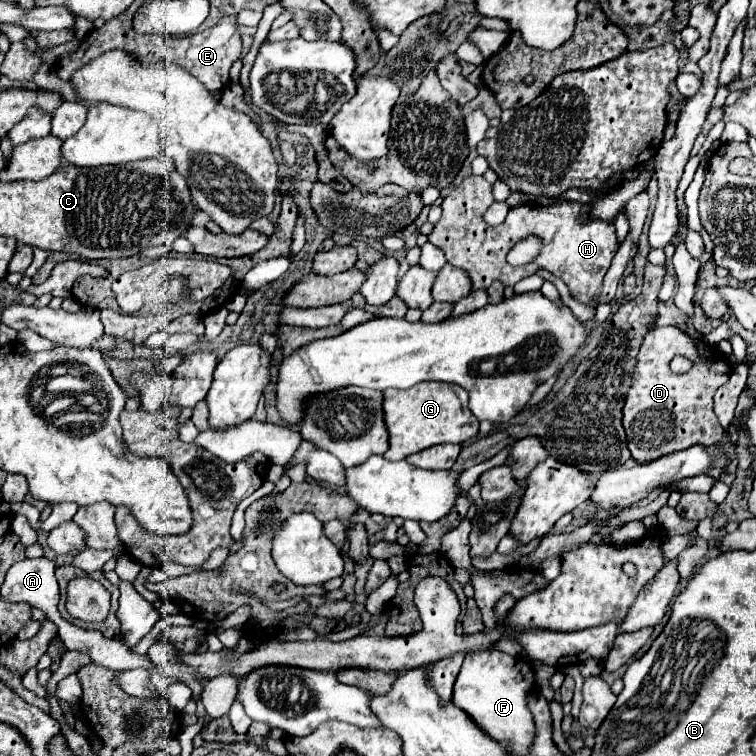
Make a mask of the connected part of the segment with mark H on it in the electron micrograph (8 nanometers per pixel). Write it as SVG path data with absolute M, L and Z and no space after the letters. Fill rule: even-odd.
M468 176L458 188L454 188L442 202L442 218L434 224L428 240L442 248L446 260L468 272L472 280L472 290L490 288L494 280L500 280L504 286L516 286L522 278L536 274L538 268L552 272L562 278L570 288L572 296L590 304L592 296L596 296L602 288L602 278L610 268L610 262L618 250L618 238L612 222L590 220L586 212L590 204L566 202L560 206L540 206L540 204L522 204L508 212L508 218L492 228L484 222L484 212L494 202L492 185L482 176ZM528 236L538 236L544 246L540 254L526 266L510 266L506 262L506 254Z

